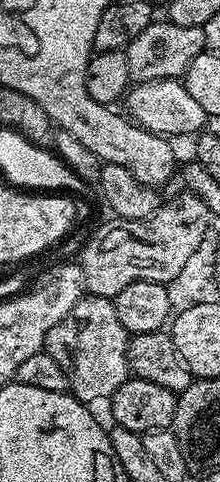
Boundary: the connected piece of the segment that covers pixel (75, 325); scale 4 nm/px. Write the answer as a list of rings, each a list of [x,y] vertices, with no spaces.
[[[83,295],[72,311],[48,331],[44,351],[60,363],[68,389],[83,403],[105,402],[131,376],[126,352],[131,334],[116,319],[116,307],[108,297]]]

